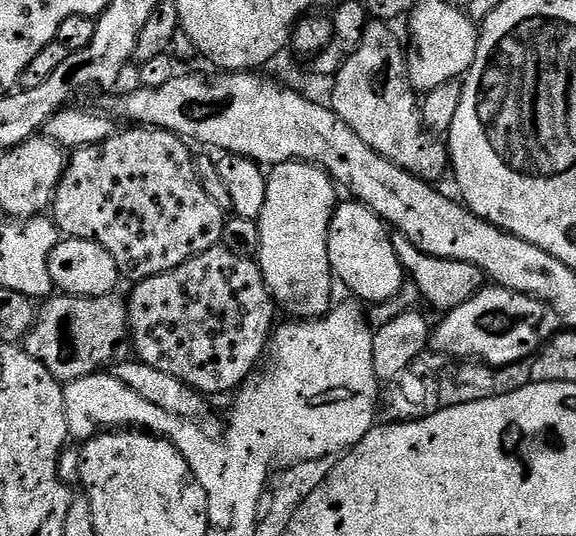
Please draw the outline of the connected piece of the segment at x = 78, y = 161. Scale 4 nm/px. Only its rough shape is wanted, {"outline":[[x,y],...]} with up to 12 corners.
{"outline":[[127,126],[70,153],[49,212],[120,277],[216,247],[188,141]]}

